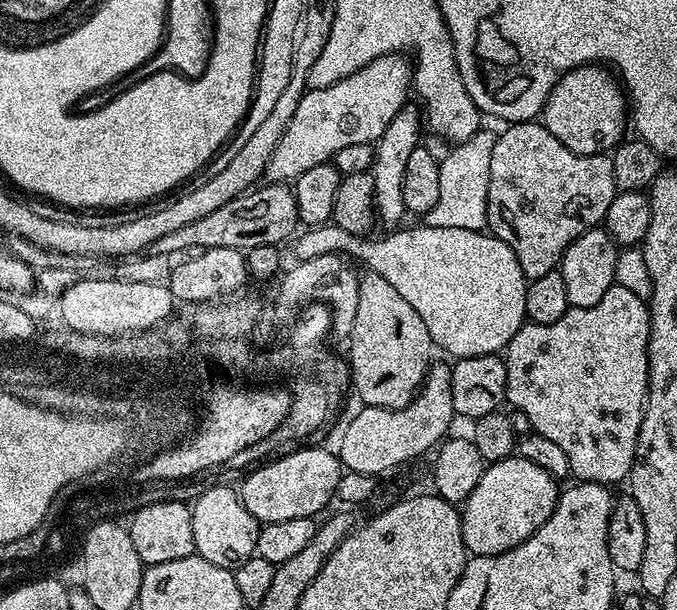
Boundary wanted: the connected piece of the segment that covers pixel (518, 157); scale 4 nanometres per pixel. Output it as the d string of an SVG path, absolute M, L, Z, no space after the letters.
M512 122L507 125L508 128L503 133L497 135L494 142L494 155L490 157L490 190L488 191L488 223L492 235L506 242L513 250L515 257L521 264L522 274L528 282L542 278L542 274L553 271L559 265L560 257L564 251L575 242L582 234L586 234L592 228L599 228L603 225L606 210L610 210L610 202L614 202L616 197L616 183L614 182L614 166L612 165L611 155L601 154L598 156L583 156L574 154L574 150L566 150L550 130L544 128L540 122Z

